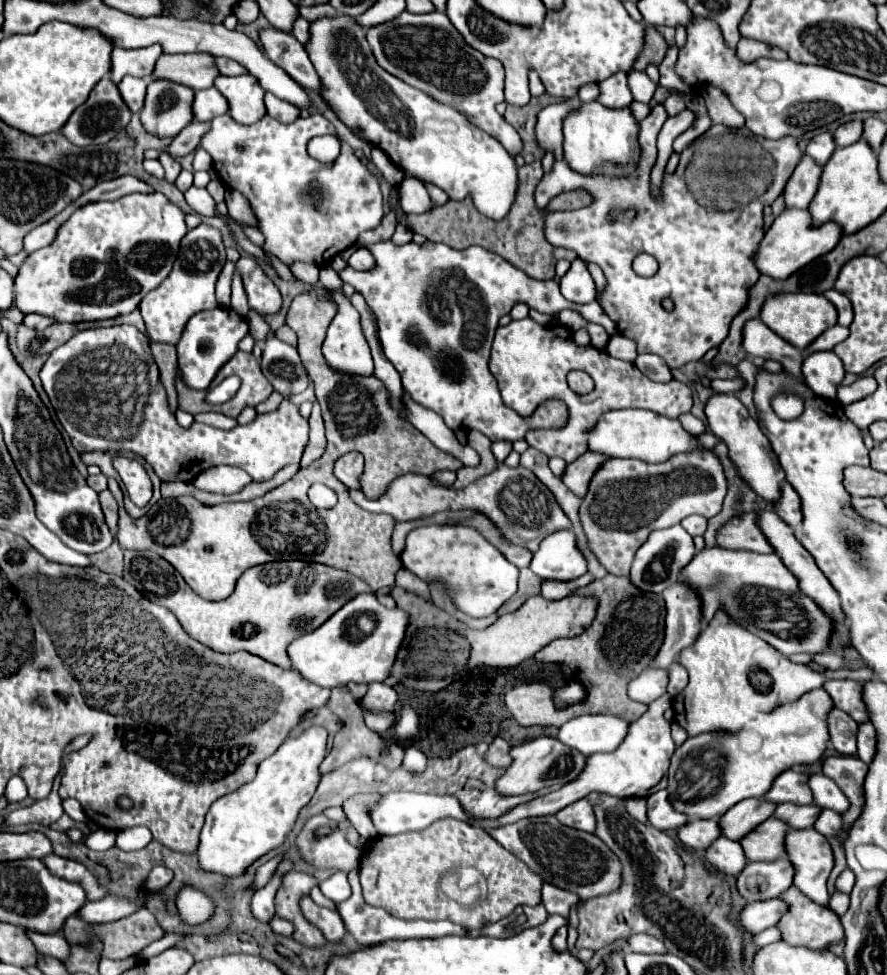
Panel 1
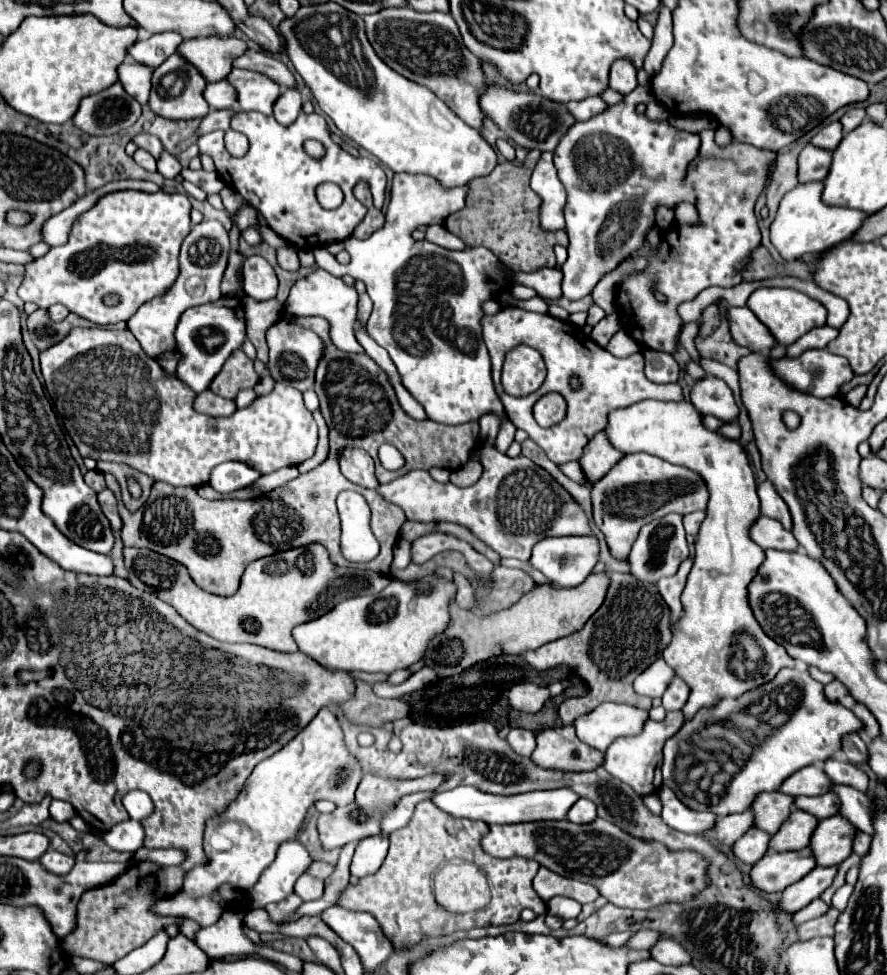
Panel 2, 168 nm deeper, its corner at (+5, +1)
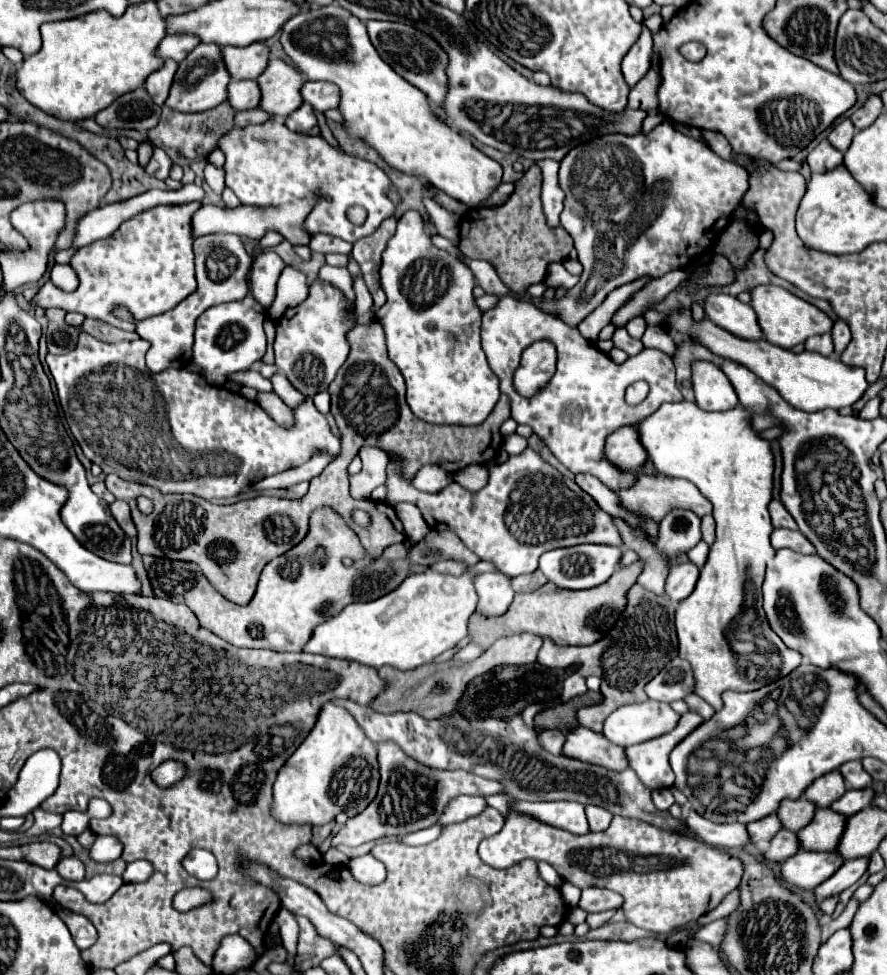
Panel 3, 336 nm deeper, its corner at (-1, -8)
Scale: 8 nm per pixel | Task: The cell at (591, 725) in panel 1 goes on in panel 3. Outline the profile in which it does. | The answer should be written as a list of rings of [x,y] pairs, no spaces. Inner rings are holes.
[[[648,699],[644,703],[632,703],[616,709],[604,723],[604,735],[616,745],[636,745],[648,739],[660,737],[676,727],[680,713],[668,703]]]

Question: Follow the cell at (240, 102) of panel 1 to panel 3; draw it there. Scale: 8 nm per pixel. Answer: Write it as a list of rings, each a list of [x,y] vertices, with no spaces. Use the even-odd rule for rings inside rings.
[[[270,59],[268,69],[258,77],[258,83],[262,89],[260,109],[276,117],[286,117],[304,103],[300,93],[306,83],[304,75],[282,59]]]

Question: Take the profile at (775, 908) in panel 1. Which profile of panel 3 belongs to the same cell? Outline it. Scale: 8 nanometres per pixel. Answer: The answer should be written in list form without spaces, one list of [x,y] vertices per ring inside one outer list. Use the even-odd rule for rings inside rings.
[[[858,857],[858,859],[850,859],[846,861],[828,881],[824,881],[820,887],[814,889],[818,899],[830,897],[830,895],[838,895],[844,889],[848,889],[850,885],[854,885],[868,869],[868,857]]]

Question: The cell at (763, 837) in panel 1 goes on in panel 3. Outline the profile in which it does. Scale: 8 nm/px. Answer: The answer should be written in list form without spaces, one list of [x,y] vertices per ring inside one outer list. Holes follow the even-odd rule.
[[[826,807],[818,809],[812,823],[798,831],[800,843],[808,851],[836,851],[838,841],[846,829],[848,817]]]

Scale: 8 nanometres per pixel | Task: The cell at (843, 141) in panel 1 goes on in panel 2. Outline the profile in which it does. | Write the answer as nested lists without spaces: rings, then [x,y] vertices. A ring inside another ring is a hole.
[[[852,108],[840,118],[840,124],[842,124],[844,132],[852,132],[854,128],[858,128],[862,124],[864,118],[866,118],[866,112],[862,108]]]

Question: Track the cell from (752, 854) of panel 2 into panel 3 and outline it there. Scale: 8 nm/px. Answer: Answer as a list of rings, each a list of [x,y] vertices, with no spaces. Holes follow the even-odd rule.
[[[782,829],[770,841],[770,849],[764,853],[764,857],[770,859],[770,861],[786,861],[788,857],[792,857],[798,851],[800,851],[798,835],[794,831],[790,831],[790,829]]]

